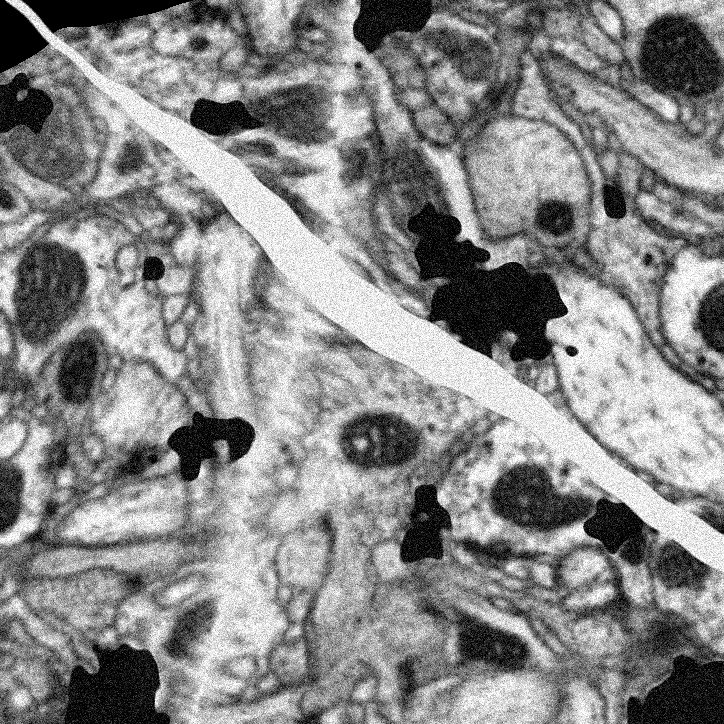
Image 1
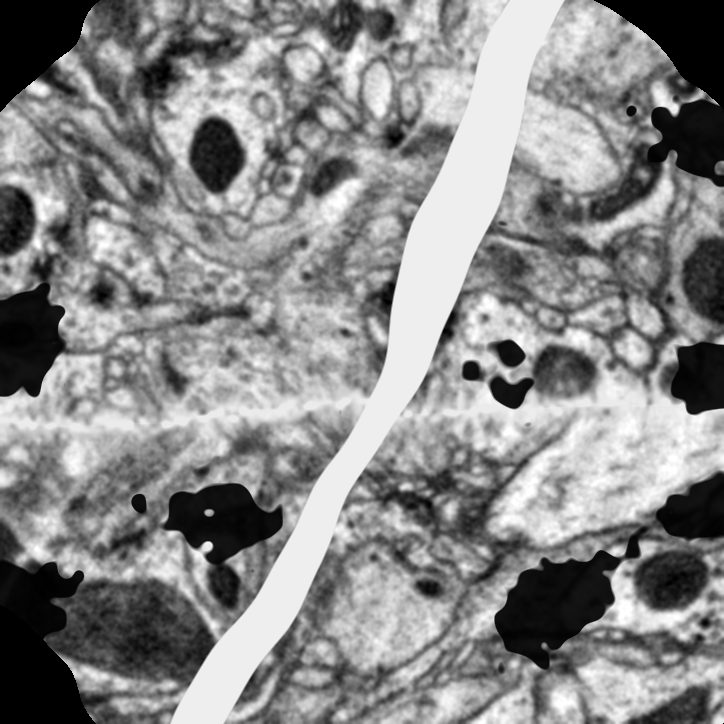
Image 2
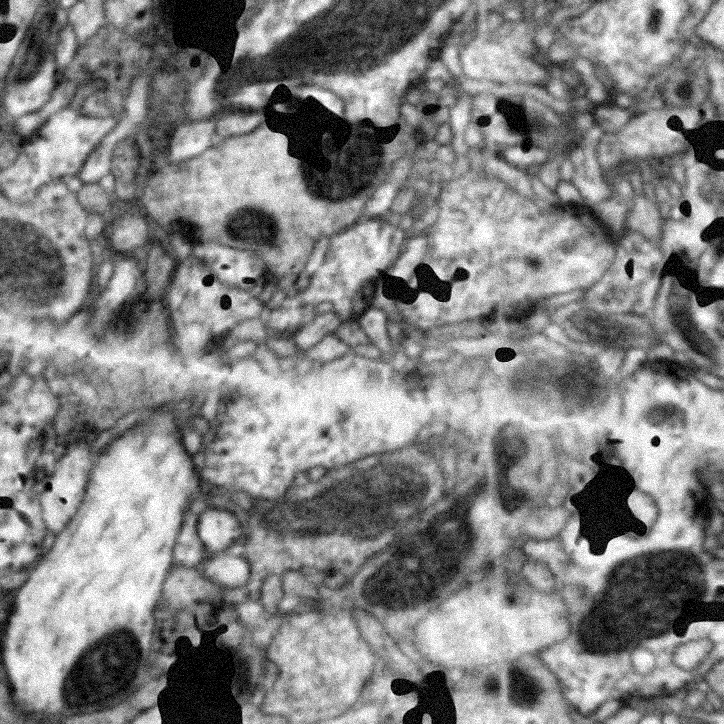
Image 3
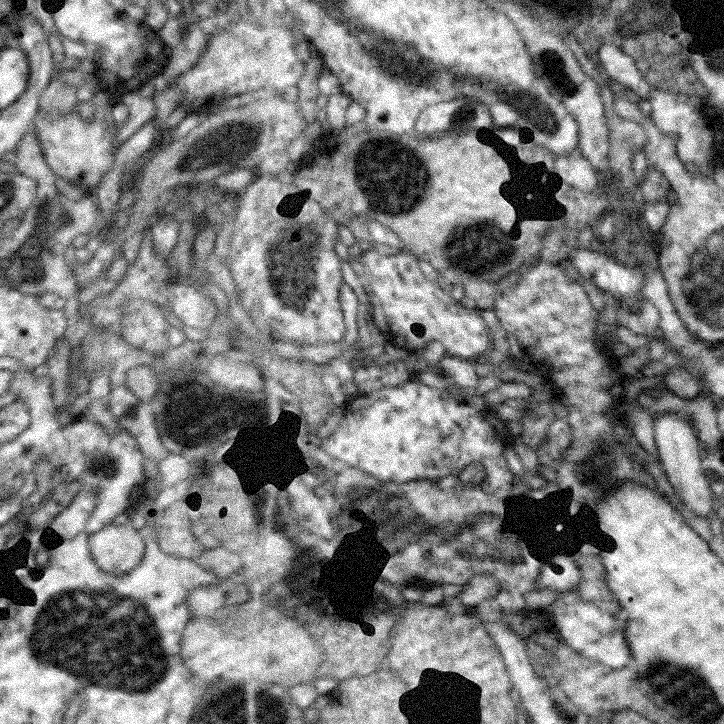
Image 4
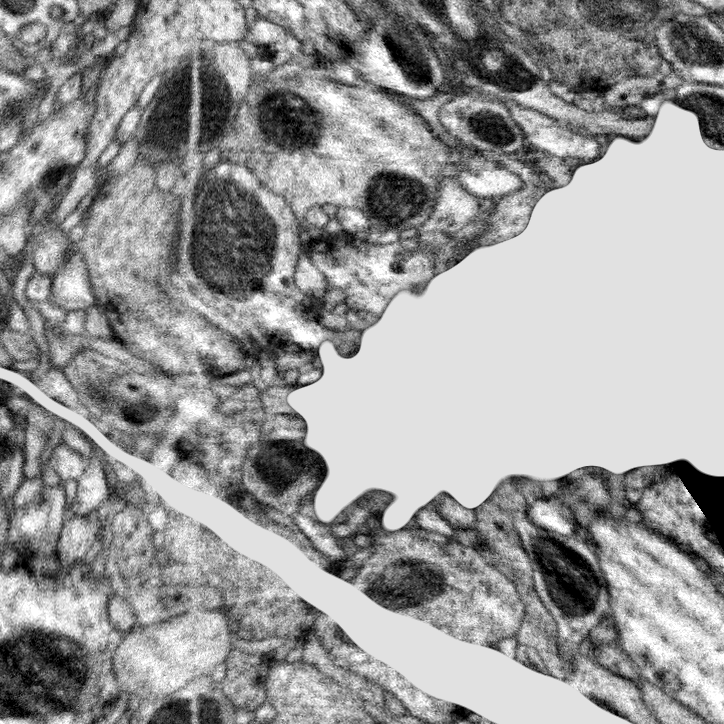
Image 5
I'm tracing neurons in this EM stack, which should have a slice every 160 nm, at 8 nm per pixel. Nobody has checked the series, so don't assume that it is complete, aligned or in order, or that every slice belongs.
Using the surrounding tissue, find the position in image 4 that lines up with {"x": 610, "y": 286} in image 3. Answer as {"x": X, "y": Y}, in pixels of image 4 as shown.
{"x": 158, "y": 324}

